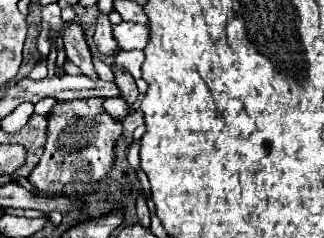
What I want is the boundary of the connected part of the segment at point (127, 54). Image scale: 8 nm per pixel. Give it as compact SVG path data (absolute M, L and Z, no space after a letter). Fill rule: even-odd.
M119 51L115 57L115 65L117 67L125 67L135 79L141 77L141 65L143 65L143 51Z

